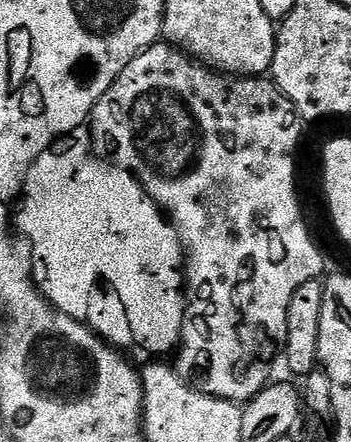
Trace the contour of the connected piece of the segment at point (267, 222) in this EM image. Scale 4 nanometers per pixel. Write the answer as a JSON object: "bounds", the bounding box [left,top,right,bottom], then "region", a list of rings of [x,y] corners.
{"bounds":[90,42,325,402],"region":[[[157,42],[142,54],[138,54],[138,58],[134,58],[134,62],[130,62],[130,66],[126,66],[126,70],[118,74],[110,90],[106,90],[104,97],[96,103],[94,123],[90,128],[94,135],[95,147],[113,148],[116,151],[115,163],[132,175],[147,181],[148,188],[172,209],[173,215],[181,223],[185,240],[188,240],[192,256],[192,280],[194,285],[199,287],[199,291],[196,292],[196,308],[188,311],[187,321],[184,323],[184,335],[174,356],[174,367],[185,384],[192,385],[208,396],[217,396],[233,402],[251,402],[268,387],[268,375],[272,372],[268,363],[275,356],[279,357],[288,343],[288,314],[292,311],[292,301],[299,294],[303,284],[319,280],[325,275],[324,256],[320,253],[307,222],[304,221],[304,212],[300,209],[299,198],[296,197],[296,151],[300,148],[304,127],[305,121],[297,112],[294,102],[290,102],[288,95],[271,79],[237,78],[221,74],[193,60],[191,56],[181,52],[179,48],[173,48],[167,42]]]}

